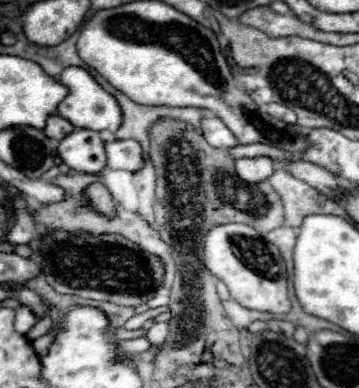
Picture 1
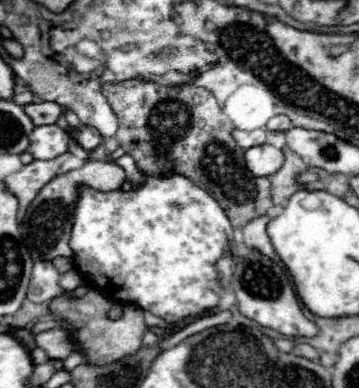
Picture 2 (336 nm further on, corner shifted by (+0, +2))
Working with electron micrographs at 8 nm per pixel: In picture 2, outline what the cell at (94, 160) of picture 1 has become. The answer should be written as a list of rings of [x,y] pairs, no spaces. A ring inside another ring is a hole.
[[[58,125],[36,127],[30,135],[30,153],[34,159],[54,159],[68,151],[70,135]]]

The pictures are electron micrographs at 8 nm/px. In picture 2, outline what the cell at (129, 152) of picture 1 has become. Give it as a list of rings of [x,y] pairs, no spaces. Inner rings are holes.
[[[82,127],[80,131],[70,131],[70,135],[74,135],[76,141],[88,151],[96,149],[102,143],[102,137],[98,135],[98,131],[94,131],[94,127]]]

